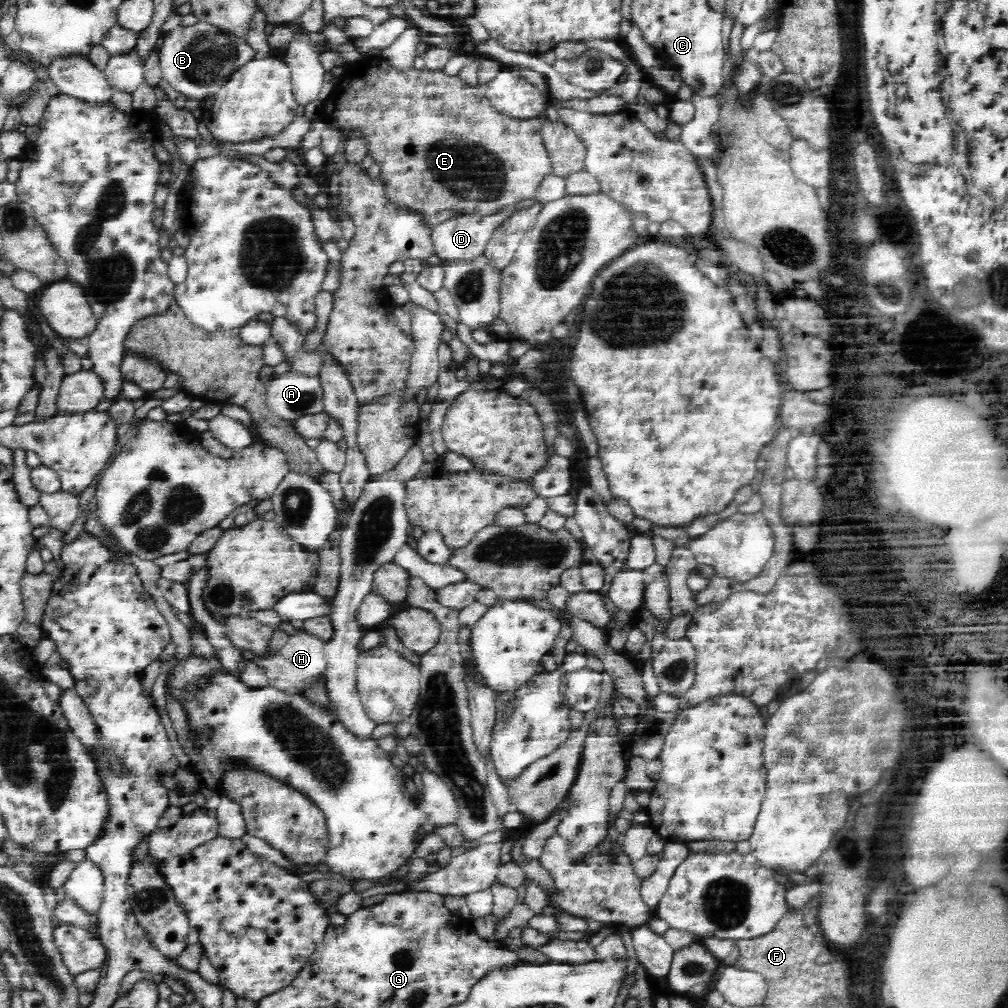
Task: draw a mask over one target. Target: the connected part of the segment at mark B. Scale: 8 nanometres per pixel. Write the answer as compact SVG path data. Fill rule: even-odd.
M211 24L178 25L164 35L158 51L161 75L187 100L209 101L228 82L231 74L256 59L253 48L245 39L220 30Z

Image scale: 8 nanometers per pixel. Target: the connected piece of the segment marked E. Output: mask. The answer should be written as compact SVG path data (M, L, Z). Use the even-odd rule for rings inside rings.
M367 55L360 62L349 63L329 97L321 102L316 118L320 118L325 128L331 128L340 142L352 142L352 136L361 136L362 141L357 144L365 149L365 156L372 158L376 166L380 166L379 181L384 189L384 198L389 206L396 211L410 211L420 215L423 225L432 230L446 220L466 214L490 215L496 214L504 206L526 199L534 199L538 183L546 174L551 173L550 159L548 158L541 135L542 120L540 118L518 120L511 116L499 113L492 106L492 101L486 96L487 85L475 87L464 84L457 76L446 76L442 70L418 70L410 67L405 70L391 66L382 56Z

